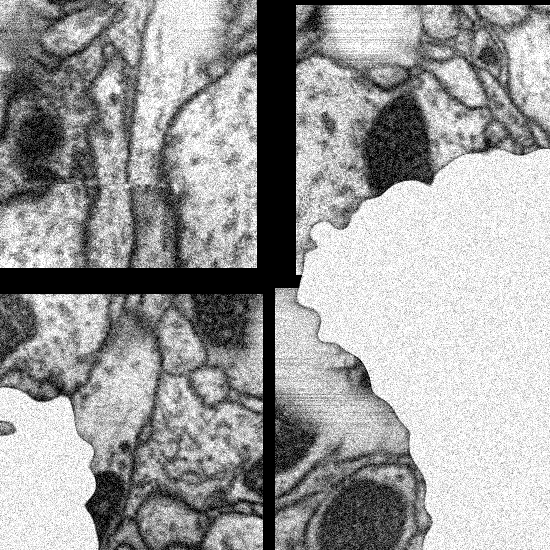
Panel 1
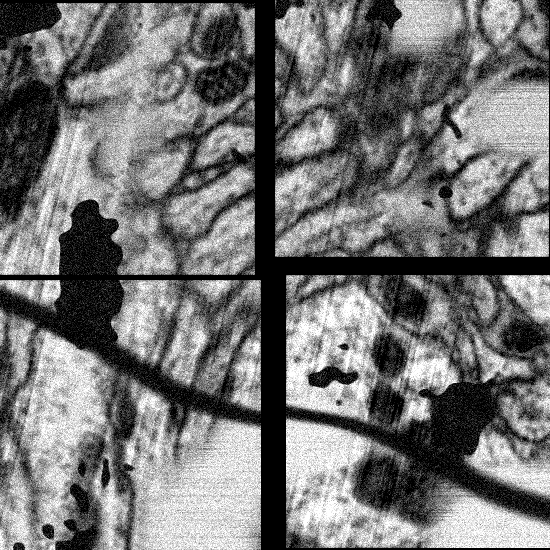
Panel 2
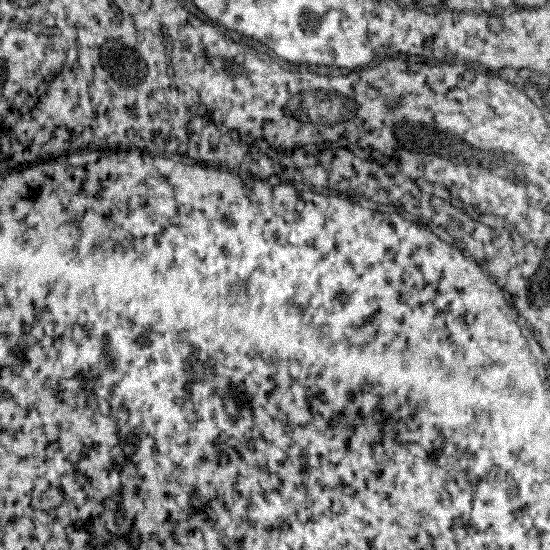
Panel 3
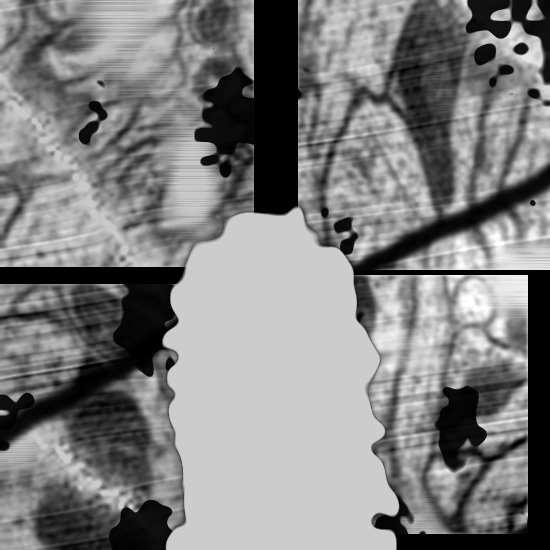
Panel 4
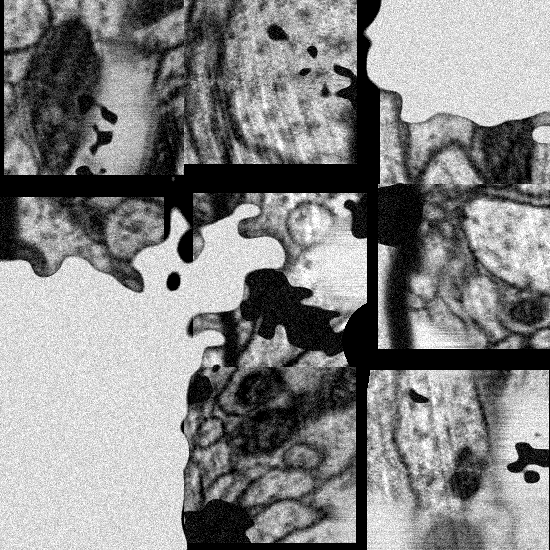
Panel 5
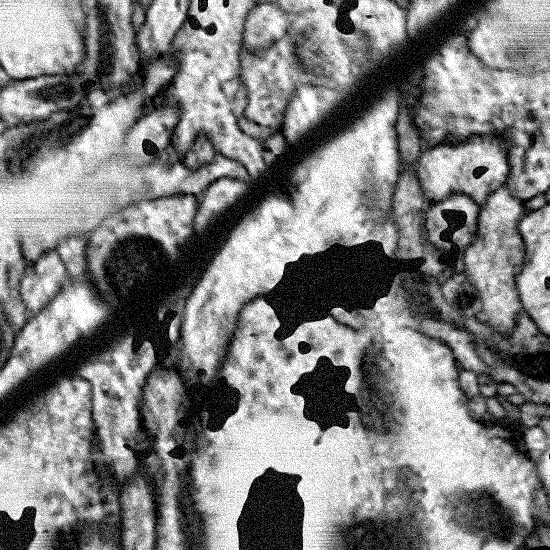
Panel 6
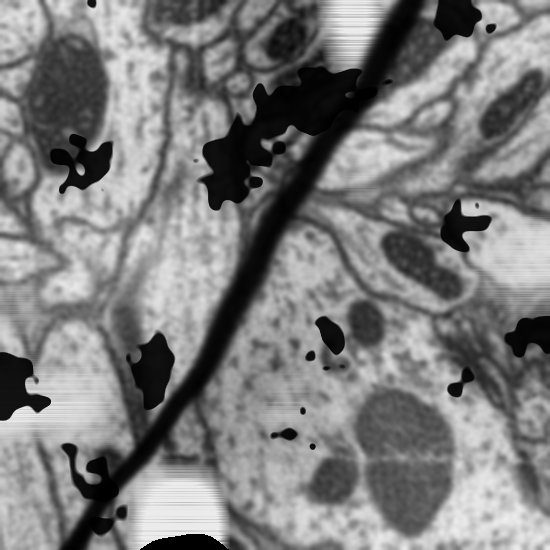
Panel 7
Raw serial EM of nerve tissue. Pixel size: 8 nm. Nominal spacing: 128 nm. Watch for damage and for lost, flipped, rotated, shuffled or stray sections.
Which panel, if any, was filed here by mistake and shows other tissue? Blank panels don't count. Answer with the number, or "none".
3

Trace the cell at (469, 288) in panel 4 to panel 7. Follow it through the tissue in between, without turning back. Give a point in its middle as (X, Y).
(491, 16)

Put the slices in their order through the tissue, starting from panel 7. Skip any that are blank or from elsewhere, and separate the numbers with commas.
7, 5, 2, 4, 6, 1

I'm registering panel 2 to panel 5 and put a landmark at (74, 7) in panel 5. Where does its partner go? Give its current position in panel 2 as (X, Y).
(36, 37)

